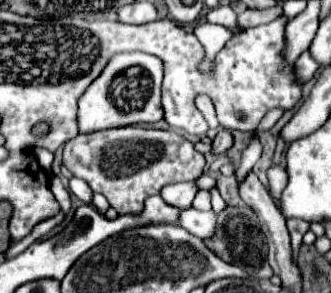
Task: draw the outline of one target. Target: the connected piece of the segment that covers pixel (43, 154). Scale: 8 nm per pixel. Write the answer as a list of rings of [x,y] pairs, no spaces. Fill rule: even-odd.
[[[36,148],[34,154],[38,160],[40,167],[49,172],[54,159],[53,153],[44,148]]]

